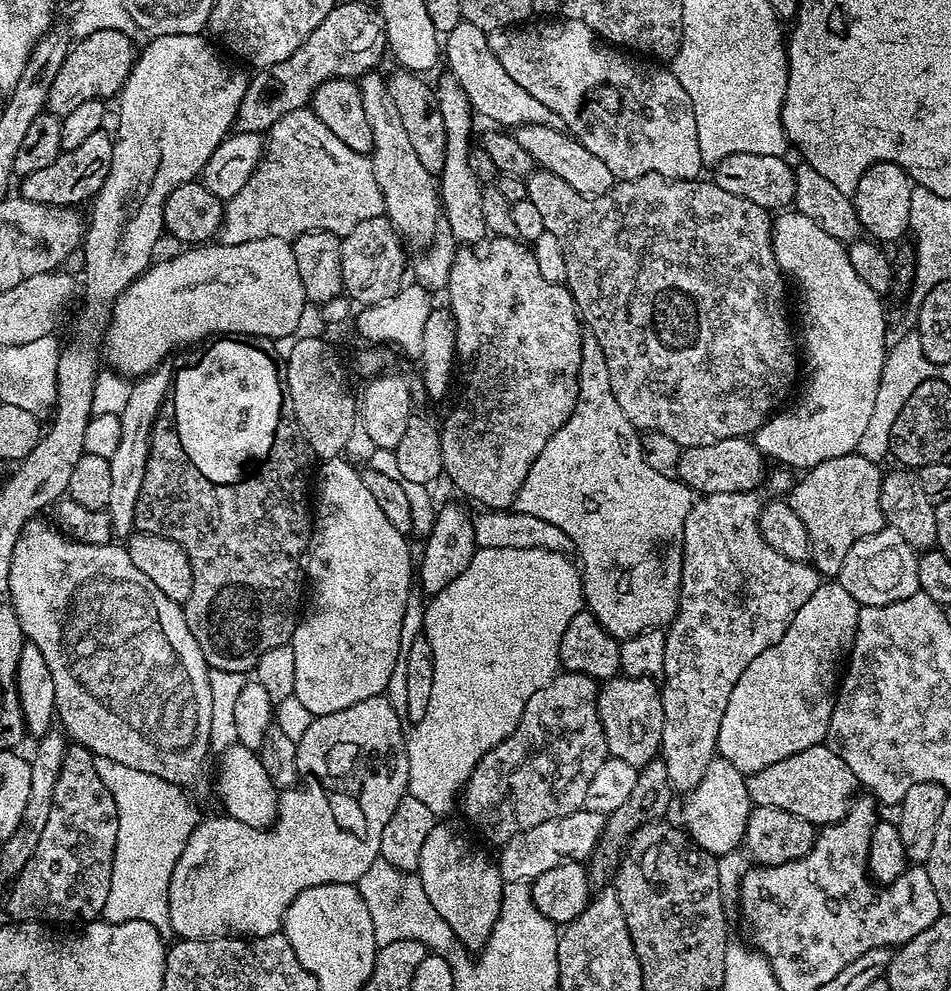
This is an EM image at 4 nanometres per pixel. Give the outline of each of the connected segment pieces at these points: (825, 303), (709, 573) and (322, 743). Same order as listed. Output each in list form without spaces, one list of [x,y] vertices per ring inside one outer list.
[[[795,210],[781,211],[772,226],[772,245],[785,277],[791,283],[793,280],[804,295],[802,360],[808,363],[808,381],[804,384],[804,393],[795,397],[796,404],[789,403],[783,410],[768,417],[768,421],[754,434],[754,443],[769,461],[777,460],[780,464],[807,470],[830,458],[845,456],[859,449],[862,434],[866,434],[866,426],[870,426],[870,414],[874,414],[874,398],[878,398],[886,355],[884,339],[890,324],[887,319],[884,321],[881,293],[870,290],[870,286],[858,278],[854,266],[850,266],[847,247],[841,241],[830,238],[830,234],[826,234],[814,218],[806,218],[806,214]]]
[[[727,492],[726,494],[710,494],[709,496],[701,495],[693,503],[690,514],[686,518],[680,601],[678,602],[675,618],[672,619],[672,623],[667,625],[666,628],[666,658],[664,659],[662,687],[660,690],[662,714],[664,715],[660,750],[664,765],[670,774],[673,793],[676,794],[692,792],[694,786],[698,786],[698,782],[702,782],[702,774],[706,772],[708,763],[717,755],[718,726],[722,726],[722,714],[726,714],[726,702],[730,702],[730,690],[734,690],[734,686],[738,686],[738,678],[742,678],[742,670],[746,670],[746,666],[750,666],[750,662],[754,662],[754,658],[758,658],[758,654],[762,654],[762,650],[766,650],[779,642],[784,631],[790,626],[791,620],[798,613],[798,610],[801,609],[802,604],[818,590],[822,583],[820,573],[812,567],[811,563],[786,558],[782,554],[778,554],[778,550],[774,550],[764,541],[764,537],[760,535],[759,521],[762,504],[761,501],[758,502],[752,499],[756,498],[753,498],[747,492]]]
[[[387,695],[366,698],[366,702],[354,702],[354,706],[346,706],[346,710],[338,710],[334,714],[317,716],[310,722],[306,734],[296,741],[297,770],[302,777],[305,788],[293,786],[283,789],[276,802],[276,818],[267,828],[248,826],[246,822],[238,822],[226,814],[212,816],[209,820],[201,819],[190,834],[174,872],[170,874],[168,887],[168,927],[182,940],[211,940],[217,936],[229,938],[255,938],[258,936],[274,936],[281,931],[282,921],[290,902],[302,894],[302,890],[310,890],[323,884],[356,884],[364,877],[366,870],[378,859],[382,830],[386,830],[386,822],[390,822],[390,814],[394,814],[394,806],[408,792],[408,745],[406,728],[400,725],[401,713],[388,701]]]

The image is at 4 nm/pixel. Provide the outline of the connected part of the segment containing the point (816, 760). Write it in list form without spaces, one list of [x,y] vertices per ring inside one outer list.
[[[827,743],[815,744],[782,762],[774,762],[747,777],[748,793],[756,806],[786,810],[814,826],[838,822],[848,813],[858,788],[856,776]]]

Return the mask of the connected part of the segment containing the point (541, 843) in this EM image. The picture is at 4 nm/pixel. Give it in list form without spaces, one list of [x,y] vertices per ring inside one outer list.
[[[581,810],[562,818],[550,818],[548,822],[538,822],[538,826],[514,834],[499,849],[500,873],[508,882],[531,882],[538,878],[538,874],[546,874],[546,870],[551,870],[564,860],[587,861],[604,833],[605,819],[603,812]]]

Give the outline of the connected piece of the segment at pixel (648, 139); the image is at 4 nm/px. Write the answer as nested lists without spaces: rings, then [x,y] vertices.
[[[556,18],[551,22],[536,22],[533,28],[524,27],[528,26],[509,26],[500,29],[499,32],[487,33],[490,48],[501,60],[502,66],[506,68],[506,73],[510,74],[515,82],[522,86],[523,90],[528,91],[534,98],[542,102],[543,106],[548,107],[554,115],[558,116],[563,127],[575,136],[578,142],[582,142],[582,146],[586,146],[586,150],[590,150],[590,154],[602,158],[602,162],[606,162],[606,166],[610,166],[610,170],[617,178],[620,180],[637,180],[639,176],[658,174],[673,181],[694,180],[701,175],[702,161],[698,150],[698,126],[694,126],[694,110],[690,106],[690,94],[686,94],[686,90],[682,90],[682,82],[678,82],[678,78],[673,72],[659,63],[649,62],[647,59],[637,58],[632,54],[625,54],[612,46],[605,46],[598,39],[596,33],[590,30],[590,26],[577,20]]]

